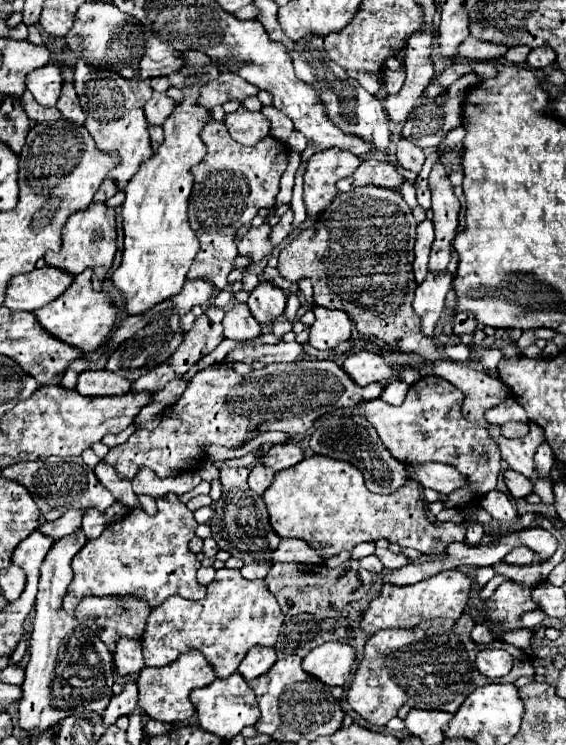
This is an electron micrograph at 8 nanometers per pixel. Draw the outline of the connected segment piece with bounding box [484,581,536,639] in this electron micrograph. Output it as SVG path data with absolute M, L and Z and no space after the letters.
M504 581L504 585L500 585L498 591L494 591L494 595L490 597L488 607L484 609L484 617L504 623L502 629L494 631L494 637L500 639L502 631L520 629L518 617L532 609L536 609L536 603L532 601L530 589L514 581Z

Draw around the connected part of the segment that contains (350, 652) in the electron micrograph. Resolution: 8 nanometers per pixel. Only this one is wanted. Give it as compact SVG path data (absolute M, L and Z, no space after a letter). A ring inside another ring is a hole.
M328 641L312 649L304 657L302 667L306 673L334 687L334 685L344 685L348 681L354 661L356 661L356 649L352 645Z

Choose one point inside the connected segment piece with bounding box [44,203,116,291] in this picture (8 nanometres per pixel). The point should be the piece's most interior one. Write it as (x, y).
(90, 238)

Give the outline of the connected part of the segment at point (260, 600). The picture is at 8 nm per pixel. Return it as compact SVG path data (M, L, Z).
M218 569L212 583L208 583L204 599L190 601L184 597L170 597L162 605L154 607L146 625L144 663L150 667L164 667L176 661L178 655L198 649L214 667L218 677L232 675L244 655L254 645L274 647L284 613L280 611L274 595L266 589L264 579L248 581L234 569Z

